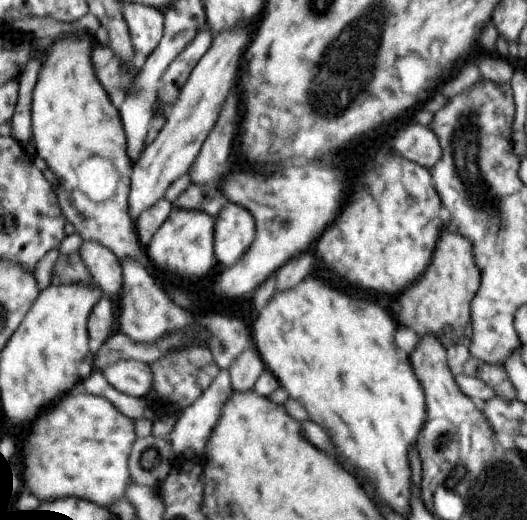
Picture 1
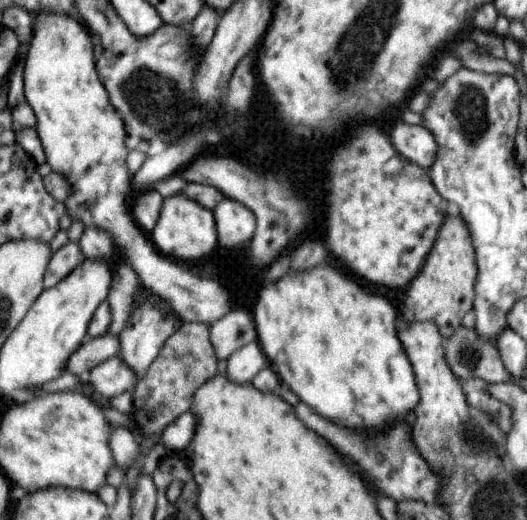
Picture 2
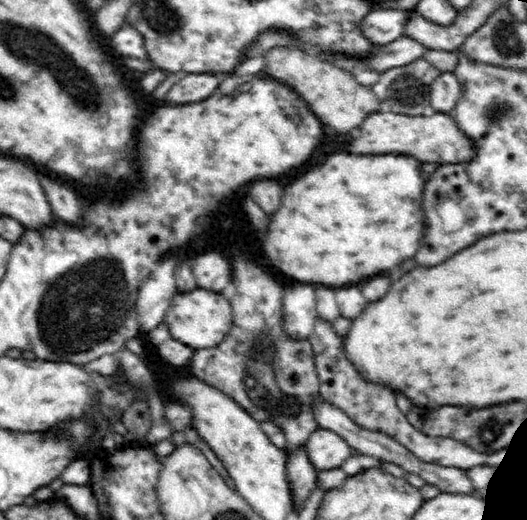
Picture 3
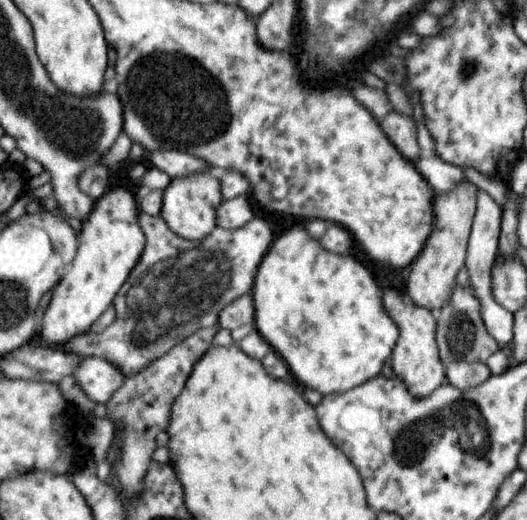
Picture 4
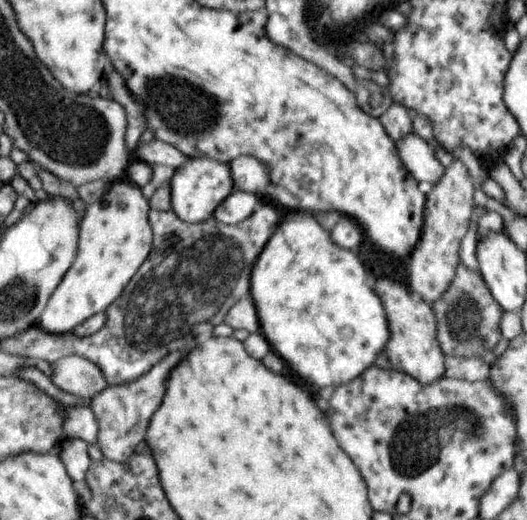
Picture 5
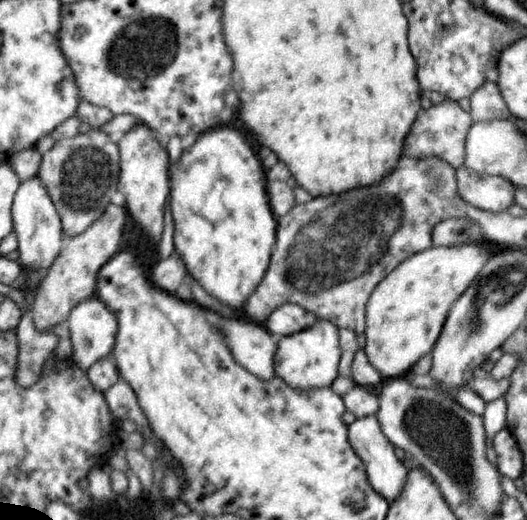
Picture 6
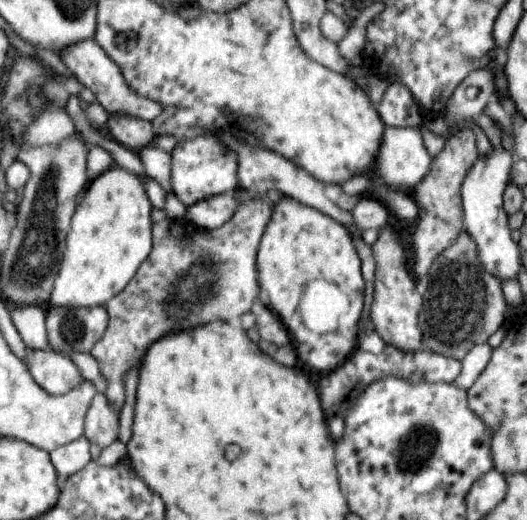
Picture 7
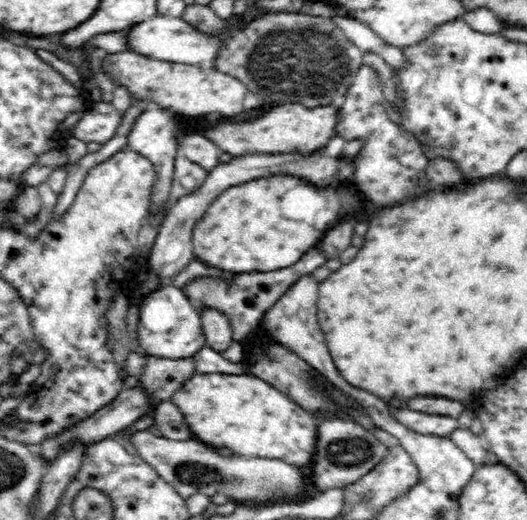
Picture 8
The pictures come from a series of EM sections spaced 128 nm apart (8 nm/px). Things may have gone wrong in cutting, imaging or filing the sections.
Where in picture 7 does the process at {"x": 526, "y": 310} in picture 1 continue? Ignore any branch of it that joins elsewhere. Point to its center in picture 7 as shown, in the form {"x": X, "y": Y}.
{"x": 483, "y": 191}

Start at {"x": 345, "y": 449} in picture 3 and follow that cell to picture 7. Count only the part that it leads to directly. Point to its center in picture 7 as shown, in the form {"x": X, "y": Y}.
{"x": 59, "y": 374}

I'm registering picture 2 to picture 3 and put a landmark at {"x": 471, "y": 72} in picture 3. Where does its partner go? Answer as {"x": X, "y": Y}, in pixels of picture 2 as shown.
{"x": 504, "y": 403}

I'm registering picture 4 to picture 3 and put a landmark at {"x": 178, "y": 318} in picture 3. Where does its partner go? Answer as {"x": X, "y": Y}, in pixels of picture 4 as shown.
{"x": 183, "y": 197}

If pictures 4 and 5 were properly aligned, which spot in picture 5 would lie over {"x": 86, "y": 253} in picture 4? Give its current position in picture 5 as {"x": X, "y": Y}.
{"x": 85, "y": 257}

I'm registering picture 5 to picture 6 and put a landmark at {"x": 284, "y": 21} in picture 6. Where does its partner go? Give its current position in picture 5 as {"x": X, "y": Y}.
{"x": 305, "y": 497}

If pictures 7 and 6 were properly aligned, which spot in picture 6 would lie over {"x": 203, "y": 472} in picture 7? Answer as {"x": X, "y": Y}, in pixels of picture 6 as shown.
{"x": 370, "y": 62}

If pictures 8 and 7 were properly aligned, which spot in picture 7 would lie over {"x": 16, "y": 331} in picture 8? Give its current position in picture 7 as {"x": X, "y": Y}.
{"x": 207, "y": 7}

